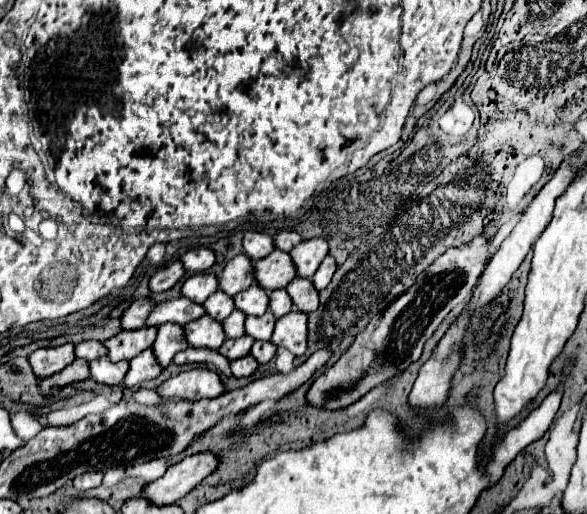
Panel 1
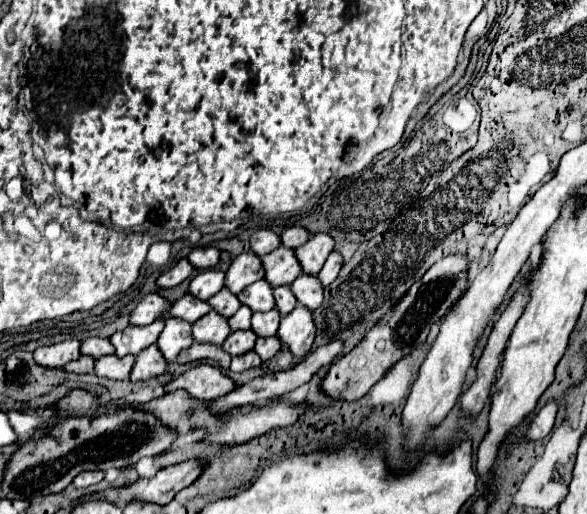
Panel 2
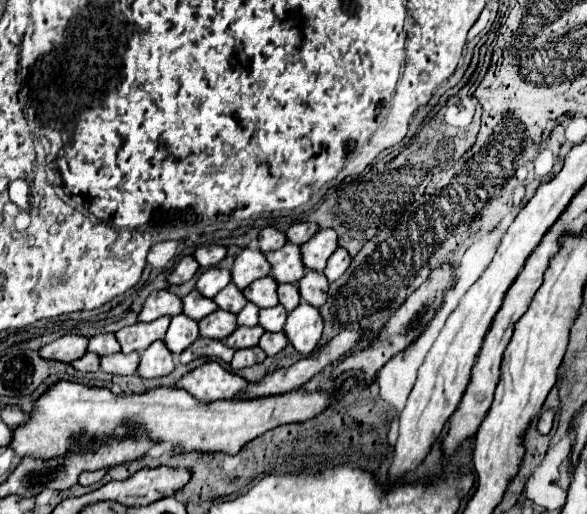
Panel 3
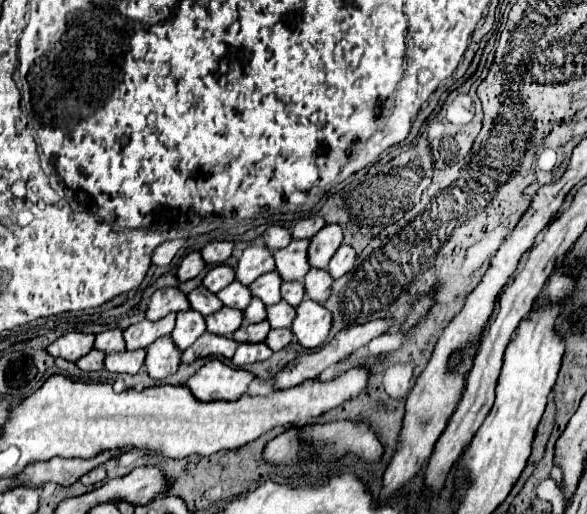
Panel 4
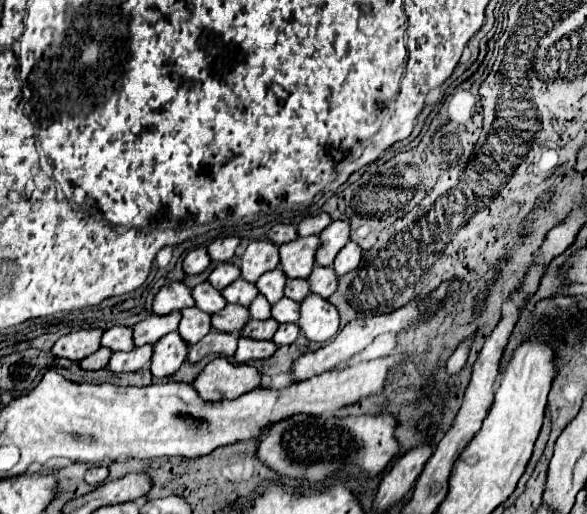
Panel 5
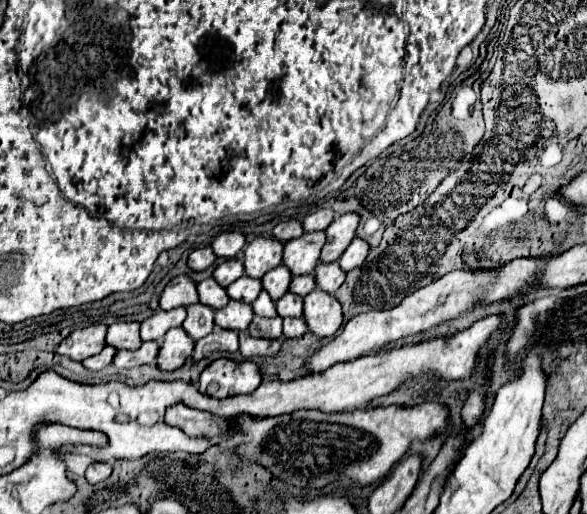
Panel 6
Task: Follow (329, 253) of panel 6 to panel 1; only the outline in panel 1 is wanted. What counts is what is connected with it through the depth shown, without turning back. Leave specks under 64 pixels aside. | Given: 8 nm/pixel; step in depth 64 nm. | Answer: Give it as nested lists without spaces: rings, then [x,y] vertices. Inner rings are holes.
[[[312,238],[304,240],[290,252],[296,272],[302,278],[312,278],[322,260],[328,256],[328,242],[324,238]]]

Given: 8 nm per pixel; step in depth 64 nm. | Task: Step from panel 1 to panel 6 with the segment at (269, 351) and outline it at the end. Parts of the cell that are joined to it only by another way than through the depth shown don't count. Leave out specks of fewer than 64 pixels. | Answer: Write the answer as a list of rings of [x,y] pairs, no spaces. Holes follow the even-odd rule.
[[[302,316],[300,318],[284,318],[284,338],[302,336],[306,332],[308,332],[308,324]]]

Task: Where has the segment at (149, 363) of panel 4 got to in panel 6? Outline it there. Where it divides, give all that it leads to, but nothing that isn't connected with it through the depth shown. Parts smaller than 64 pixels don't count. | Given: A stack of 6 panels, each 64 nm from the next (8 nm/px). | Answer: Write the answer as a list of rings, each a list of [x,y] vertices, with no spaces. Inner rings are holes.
[[[172,328],[166,332],[164,342],[158,352],[158,366],[162,370],[176,370],[180,368],[186,358],[192,356],[194,352],[194,340],[184,332],[184,328]]]

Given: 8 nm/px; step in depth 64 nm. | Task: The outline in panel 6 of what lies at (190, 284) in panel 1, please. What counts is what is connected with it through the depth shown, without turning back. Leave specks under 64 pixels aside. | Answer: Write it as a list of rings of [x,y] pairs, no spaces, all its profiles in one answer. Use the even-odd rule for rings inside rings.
[[[236,258],[224,260],[224,262],[218,264],[218,268],[214,270],[214,278],[216,278],[218,284],[222,284],[222,286],[232,284],[232,282],[238,280],[242,274],[244,274],[244,264],[242,264],[240,260],[236,260]]]

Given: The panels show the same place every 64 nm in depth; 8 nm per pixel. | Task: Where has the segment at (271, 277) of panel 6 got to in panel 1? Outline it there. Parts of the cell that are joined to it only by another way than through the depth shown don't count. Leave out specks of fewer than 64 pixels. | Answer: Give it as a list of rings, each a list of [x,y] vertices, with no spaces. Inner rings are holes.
[[[252,284],[248,290],[234,296],[236,308],[248,316],[262,316],[268,310],[268,294],[260,284]]]

